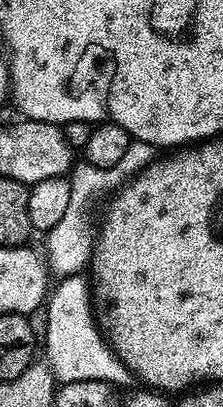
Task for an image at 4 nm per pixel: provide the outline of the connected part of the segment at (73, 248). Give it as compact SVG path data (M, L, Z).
M133 140L130 146L126 146L126 154L122 162L118 162L109 168L99 168L87 162L80 162L73 167L70 173L72 185L70 186L70 206L66 209L66 215L46 234L48 240L44 244L43 251L46 253L46 267L53 277L63 278L80 276L89 267L94 247L94 228L88 225L88 203L99 192L110 188L115 189L123 185L125 181L136 175L140 169L151 164L157 159L157 149L151 144L141 140Z

